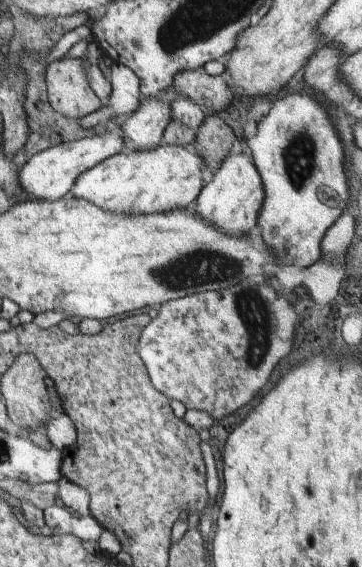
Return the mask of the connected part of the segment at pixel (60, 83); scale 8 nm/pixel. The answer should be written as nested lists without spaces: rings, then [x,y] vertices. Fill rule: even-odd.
[[[91,42],[87,46],[84,58],[71,59],[71,57],[65,57],[63,60],[55,61],[47,66],[45,83],[48,101],[56,113],[72,120],[79,120],[91,113],[98,112],[102,108],[101,101],[97,98],[93,89],[91,89],[89,81],[87,81],[87,69],[85,69],[87,64],[98,65],[100,54],[96,43]]]

